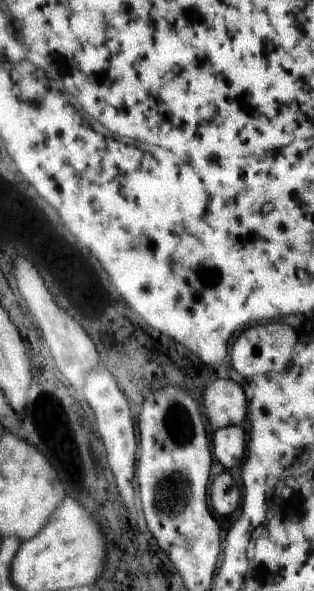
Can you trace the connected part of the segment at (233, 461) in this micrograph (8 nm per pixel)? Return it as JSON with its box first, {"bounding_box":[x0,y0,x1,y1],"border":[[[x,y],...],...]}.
{"bounding_box":[212,426,246,467],"border":[[[230,426],[217,429],[212,437],[214,457],[226,467],[238,467],[246,453],[246,433],[242,427]]]}

